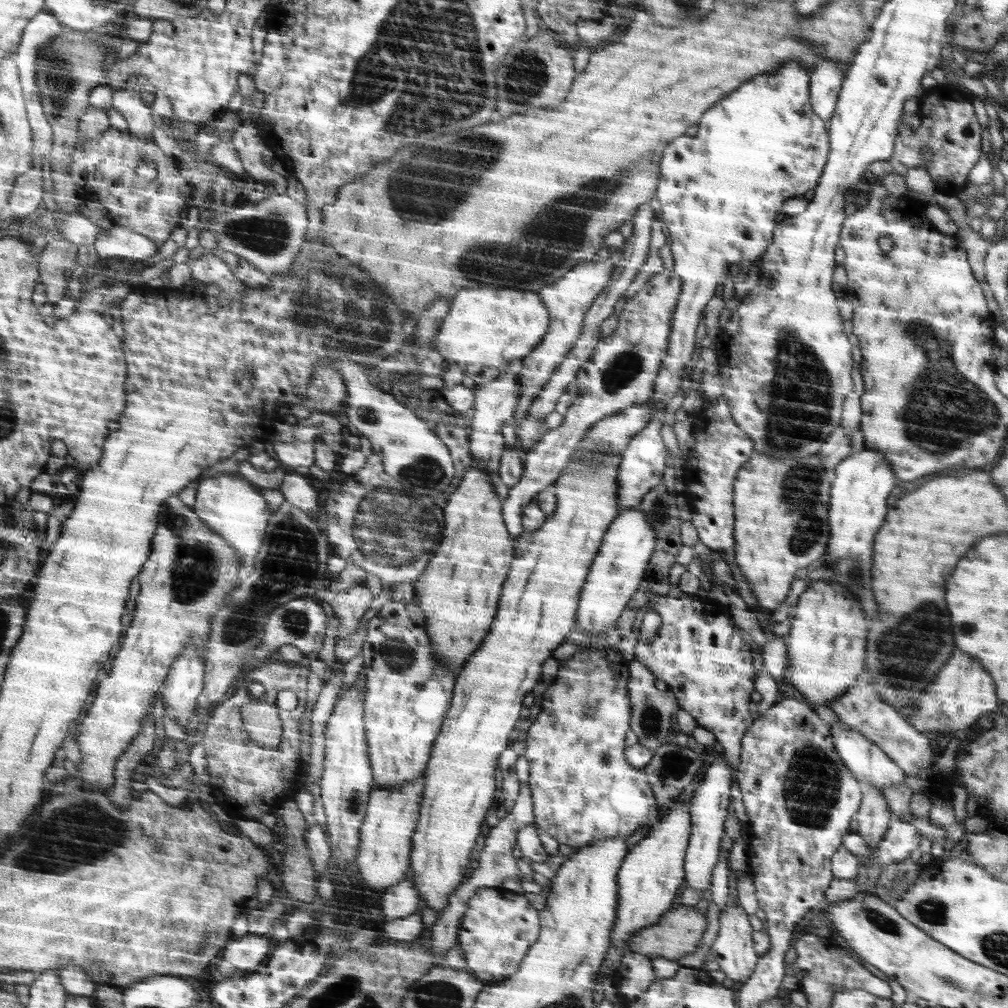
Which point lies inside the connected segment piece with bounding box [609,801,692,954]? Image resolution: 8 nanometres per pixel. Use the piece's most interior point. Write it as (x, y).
(650, 874)

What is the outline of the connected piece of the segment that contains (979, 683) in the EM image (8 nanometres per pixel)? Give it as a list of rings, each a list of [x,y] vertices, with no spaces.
[[[954,652],[954,658],[934,676],[934,682],[926,688],[926,694],[916,702],[914,710],[908,714],[908,723],[918,731],[918,733],[948,734],[958,731],[969,731],[974,723],[986,713],[993,715],[1000,706],[1000,699],[997,697],[996,686],[990,678],[988,672],[980,668],[976,660],[972,660],[964,652]]]

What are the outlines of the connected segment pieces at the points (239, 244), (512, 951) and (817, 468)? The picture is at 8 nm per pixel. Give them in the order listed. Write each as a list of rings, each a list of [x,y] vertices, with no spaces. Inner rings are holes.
[[[278,193],[271,196],[265,196],[265,198],[262,201],[253,203],[245,198],[242,198],[239,202],[234,205],[234,207],[228,207],[226,205],[222,205],[219,209],[217,207],[210,208],[208,213],[208,222],[212,224],[210,227],[210,232],[216,236],[216,242],[218,243],[218,248],[230,251],[234,254],[236,254],[238,257],[245,258],[254,268],[261,270],[268,278],[273,277],[274,275],[287,275],[291,270],[290,267],[293,265],[294,259],[297,257],[297,254],[301,252],[302,246],[305,243],[305,234],[306,234],[306,228],[308,228],[308,215],[306,215],[306,212],[308,211],[306,209],[307,203],[300,204],[299,202],[296,202],[295,200],[292,200],[286,193]]]
[[[498,886],[476,890],[463,913],[457,939],[470,968],[468,971],[484,982],[492,983],[502,982],[516,974],[523,958],[537,942],[538,934],[541,934],[538,910],[534,912],[522,893]]]
[[[755,450],[738,470],[734,482],[734,528],[735,562],[746,578],[750,590],[756,595],[758,606],[778,608],[790,592],[794,574],[798,568],[807,568],[818,560],[828,549],[829,542],[829,502],[832,500],[834,473],[826,470],[821,458],[813,454],[810,458],[787,458],[778,460]]]

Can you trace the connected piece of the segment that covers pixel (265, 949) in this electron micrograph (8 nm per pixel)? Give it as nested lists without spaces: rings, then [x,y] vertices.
[[[246,934],[233,937],[225,950],[226,961],[232,962],[240,970],[254,970],[268,960],[271,948],[268,936]]]

